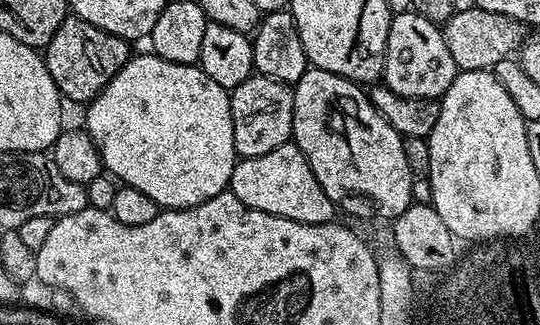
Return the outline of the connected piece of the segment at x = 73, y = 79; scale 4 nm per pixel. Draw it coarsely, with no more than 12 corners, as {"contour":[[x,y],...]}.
{"contour":[[69,16],[43,48],[62,99],[88,104],[131,57]]}

